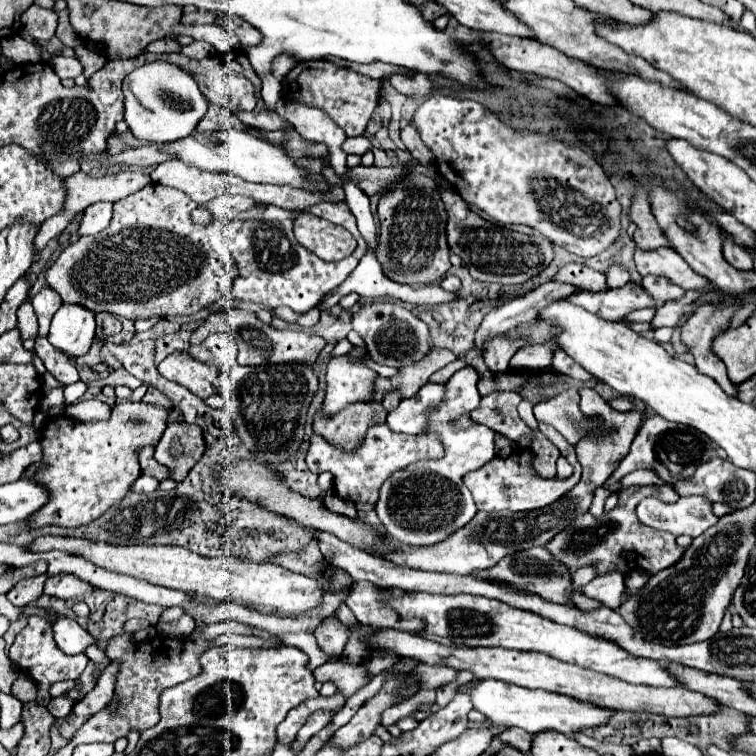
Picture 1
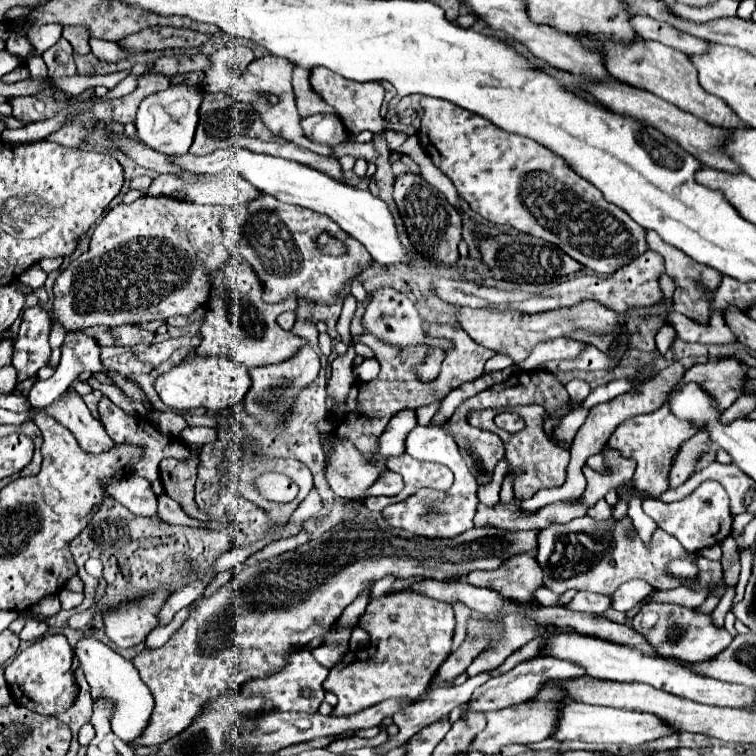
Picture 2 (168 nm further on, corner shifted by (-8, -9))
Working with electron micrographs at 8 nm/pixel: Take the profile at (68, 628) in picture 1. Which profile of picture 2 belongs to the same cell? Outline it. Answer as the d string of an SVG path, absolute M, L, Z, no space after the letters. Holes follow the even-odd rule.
M83 638L77 648L75 648L75 656L79 658L79 664L85 670L85 678L91 686L91 698L99 700L111 700L113 704L113 716L111 716L111 730L131 748L135 748L135 740L143 734L143 730L149 724L151 712L153 712L153 696L149 692L149 688L143 684L143 680L139 678L137 668L127 662L123 656L119 656L117 652L113 652L109 646L101 644L95 638Z

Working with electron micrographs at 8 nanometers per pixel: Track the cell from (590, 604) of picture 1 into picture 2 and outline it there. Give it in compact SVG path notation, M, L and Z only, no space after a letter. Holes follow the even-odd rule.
M541 586L541 590L537 588L537 594L535 594L535 600L539 602L539 604L543 604L543 606L553 606L557 600L559 600L559 596L555 594L555 592L551 592L549 588L545 588L545 586Z

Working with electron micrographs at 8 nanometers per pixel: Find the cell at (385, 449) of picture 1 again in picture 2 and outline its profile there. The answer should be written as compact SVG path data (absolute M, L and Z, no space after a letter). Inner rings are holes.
M405 454L389 458L387 460L387 468L391 472L397 472L403 476L403 490L395 496L379 496L379 498L365 498L365 506L369 510L381 512L385 506L405 500L409 496L413 496L417 490L421 488L431 488L431 490L449 490L453 484L453 472L449 472L449 468L435 464L435 462L419 462L413 460Z

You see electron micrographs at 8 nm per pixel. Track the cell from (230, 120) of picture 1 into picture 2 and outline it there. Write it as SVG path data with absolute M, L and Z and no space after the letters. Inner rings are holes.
M203 92L203 102L199 108L199 126L195 132L195 140L191 144L191 154L195 156L205 156L213 150L219 148L227 148L227 146L241 146L247 148L251 152L257 154L269 154L269 156L279 156L279 158L287 158L287 160L295 160L301 162L305 166L311 166L315 170L321 170L333 178L341 178L341 168L339 162L333 158L323 158L319 154L313 154L311 150L305 150L281 136L275 136L263 122L259 112L253 110L251 104L239 102L233 96L225 94L225 92Z

